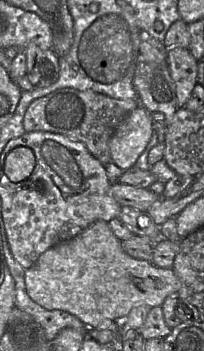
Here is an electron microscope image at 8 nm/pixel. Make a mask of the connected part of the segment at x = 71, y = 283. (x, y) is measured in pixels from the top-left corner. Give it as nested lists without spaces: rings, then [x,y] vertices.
[[[99,220],[77,236],[62,241],[43,252],[37,261],[25,270],[26,291],[29,297],[47,310],[62,310],[76,316],[89,329],[98,329],[107,323],[117,323],[137,305],[162,306],[165,299],[176,295],[181,282],[172,268],[160,268],[148,261],[135,259],[124,252],[121,240],[110,229],[108,222]]]

